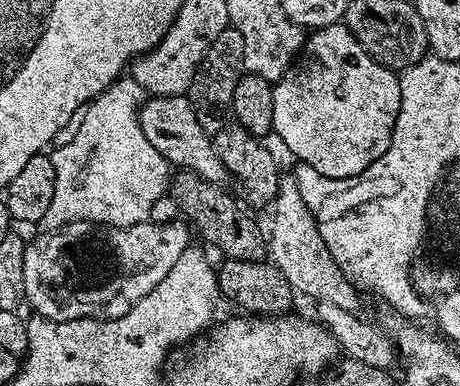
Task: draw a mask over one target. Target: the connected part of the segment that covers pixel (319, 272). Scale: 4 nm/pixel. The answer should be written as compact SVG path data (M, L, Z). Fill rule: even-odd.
M300 182L288 186L288 190L278 190L272 203L274 216L266 240L269 261L282 272L295 293L314 298L316 302L336 304L340 309L359 311L361 291L344 275L334 256L330 256L304 195Z

